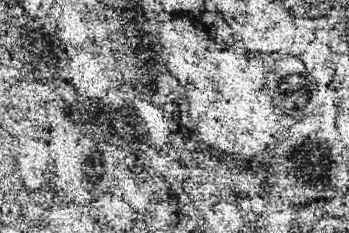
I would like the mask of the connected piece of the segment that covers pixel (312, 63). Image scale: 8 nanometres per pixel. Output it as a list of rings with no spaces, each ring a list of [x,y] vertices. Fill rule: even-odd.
[[[311,41],[307,51],[301,55],[301,61],[307,69],[307,73],[315,79],[317,85],[327,85],[333,77],[333,51],[329,45],[321,41]]]

